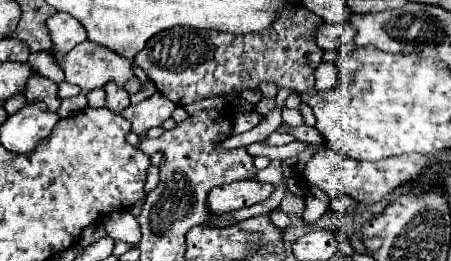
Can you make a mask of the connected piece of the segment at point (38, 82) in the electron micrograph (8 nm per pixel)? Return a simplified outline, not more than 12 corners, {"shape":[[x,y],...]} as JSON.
{"shape":[[42,75],[28,83],[28,103],[44,101],[48,111],[60,107],[58,85]]}

